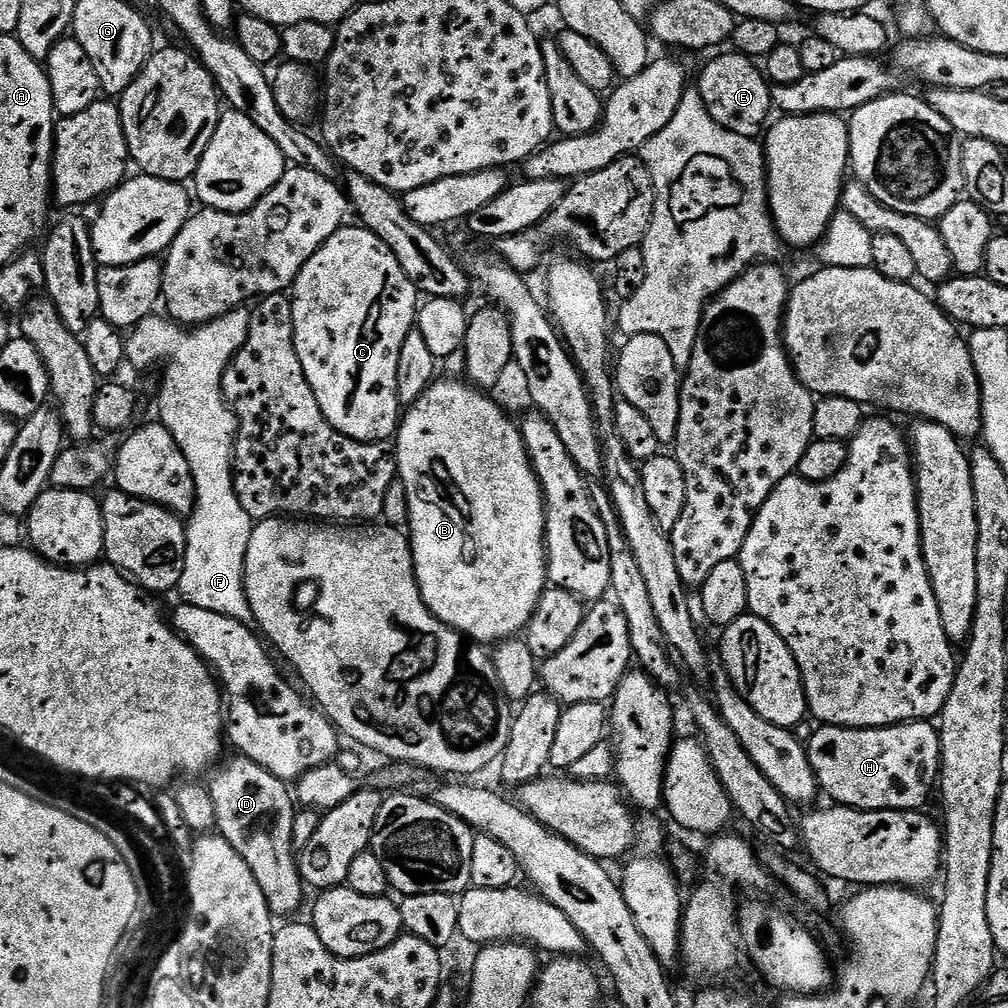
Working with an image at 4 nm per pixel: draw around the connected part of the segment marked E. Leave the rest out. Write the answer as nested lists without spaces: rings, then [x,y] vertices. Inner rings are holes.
[[[731,55],[716,56],[701,70],[698,91],[714,122],[739,136],[756,138],[761,135],[760,124],[767,122],[768,111],[774,108],[774,92],[761,69],[759,72],[749,57]]]

